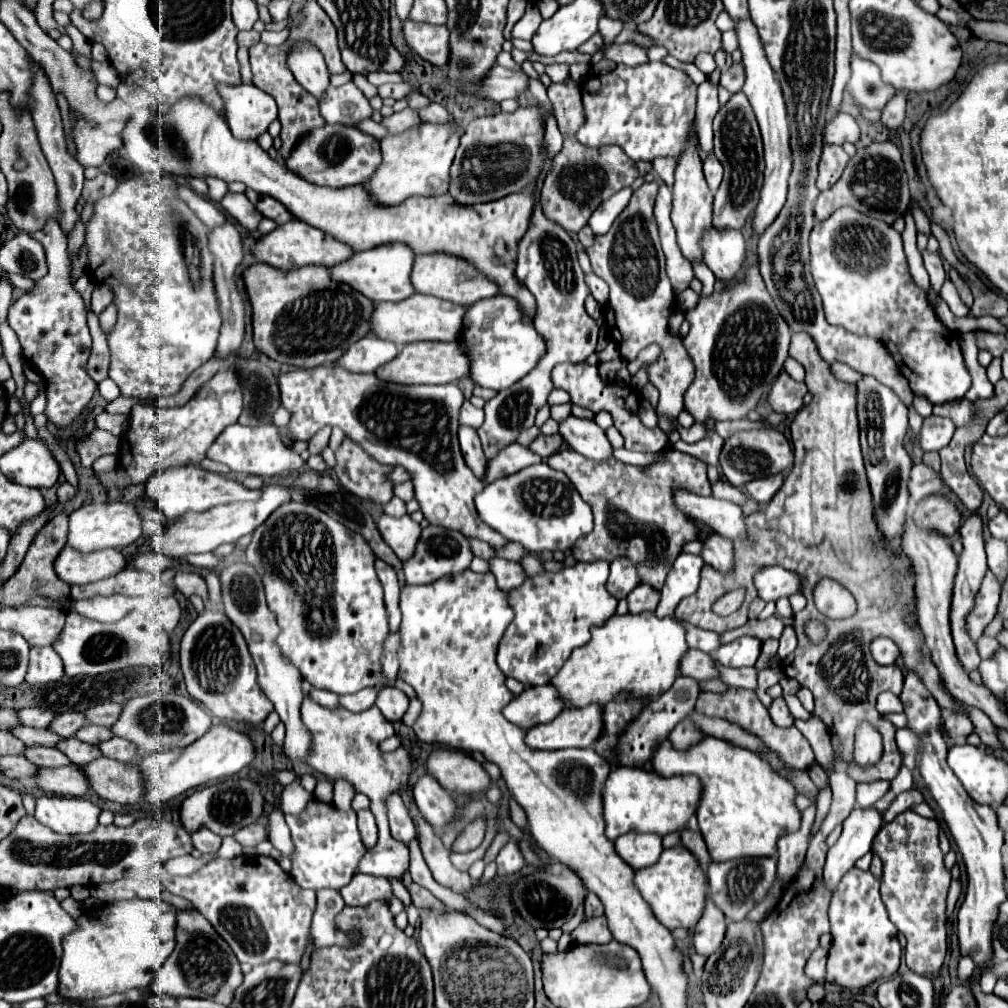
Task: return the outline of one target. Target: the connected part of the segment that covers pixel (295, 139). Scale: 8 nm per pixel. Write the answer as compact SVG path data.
M258 42L256 46L250 48L250 64L252 64L252 74L254 74L254 86L262 88L264 92L268 92L276 104L278 104L278 120L282 122L282 148L280 148L280 156L288 158L292 148L314 128L324 126L324 118L320 118L320 110L318 110L318 100L306 92L296 78L292 76L292 72L288 72L288 64L284 64L284 60L288 58L288 44L284 42L282 46L266 46L262 42Z

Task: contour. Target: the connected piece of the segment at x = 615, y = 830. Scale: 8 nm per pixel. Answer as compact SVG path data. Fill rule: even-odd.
M616 766L606 780L602 798L608 840L616 840L626 832L666 836L670 832L682 830L684 824L688 824L690 818L696 814L696 804L700 802L700 780L696 780L696 776L664 778L642 768Z

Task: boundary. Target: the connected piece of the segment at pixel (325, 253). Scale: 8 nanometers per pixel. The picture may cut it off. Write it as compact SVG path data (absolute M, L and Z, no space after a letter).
M294 218L288 224L276 226L270 234L260 236L252 248L252 254L258 262L266 262L280 270L292 270L292 268L300 268L300 266L308 266L308 264L330 268L332 264L340 264L340 260L348 260L354 254L354 250L348 244L340 244L336 238Z

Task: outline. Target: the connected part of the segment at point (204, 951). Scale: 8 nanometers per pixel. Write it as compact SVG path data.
M178 910L178 930L176 930L176 948L172 956L164 962L160 972L154 976L150 990L156 996L170 994L174 998L206 998L218 1004L228 1006L232 996L242 980L240 962L236 960L230 946L222 940L220 934L208 924L208 920L200 912Z

